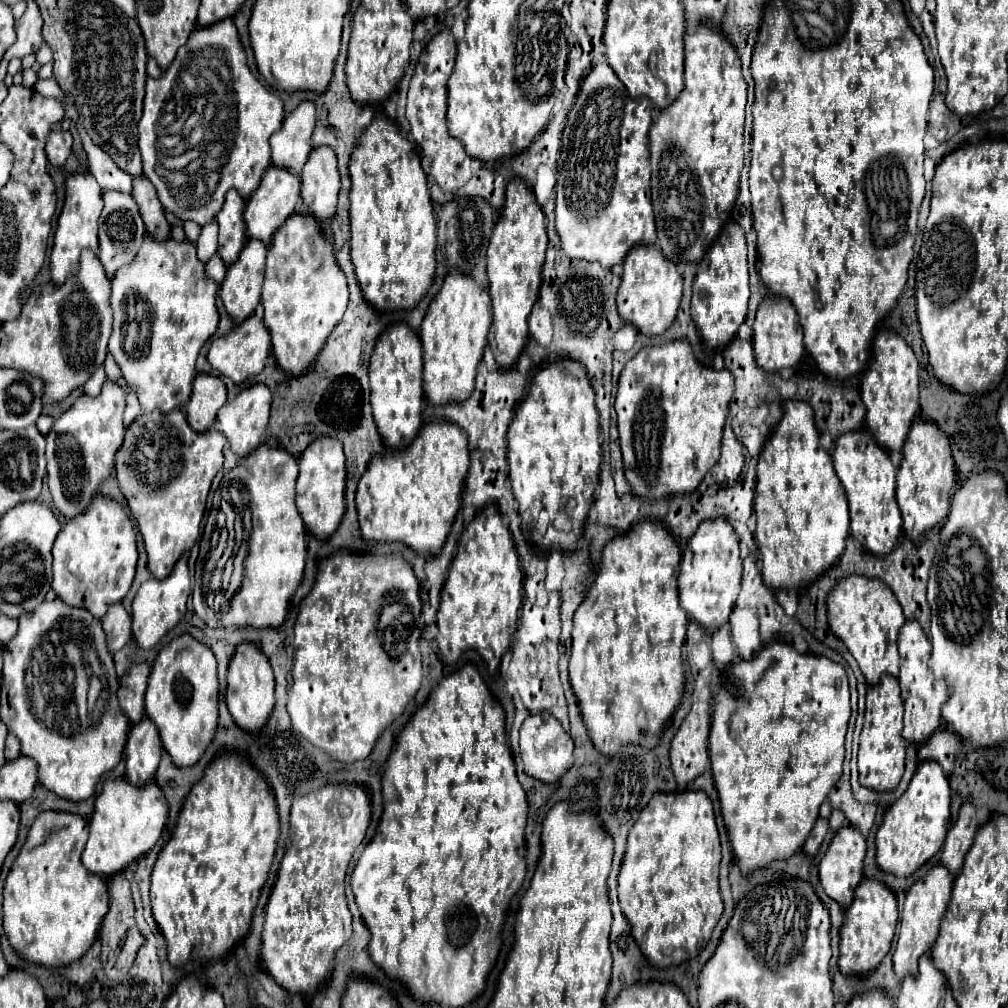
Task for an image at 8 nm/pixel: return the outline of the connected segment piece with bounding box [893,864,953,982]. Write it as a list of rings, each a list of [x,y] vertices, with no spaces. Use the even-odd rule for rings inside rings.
[[[941,864],[935,866],[933,870],[927,872],[923,880],[917,880],[911,890],[905,896],[905,906],[903,906],[903,916],[901,916],[901,932],[897,940],[897,948],[893,954],[893,970],[899,982],[903,982],[905,976],[915,976],[917,974],[917,962],[923,954],[927,954],[935,938],[939,934],[941,920],[947,912],[947,904],[951,900],[951,888],[953,888],[953,876],[943,868]]]

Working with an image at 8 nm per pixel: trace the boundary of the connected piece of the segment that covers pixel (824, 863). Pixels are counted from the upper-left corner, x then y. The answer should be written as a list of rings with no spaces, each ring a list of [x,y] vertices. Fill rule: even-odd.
[[[841,828],[819,864],[823,890],[843,908],[853,902],[855,888],[863,878],[863,858],[865,838],[853,828]]]

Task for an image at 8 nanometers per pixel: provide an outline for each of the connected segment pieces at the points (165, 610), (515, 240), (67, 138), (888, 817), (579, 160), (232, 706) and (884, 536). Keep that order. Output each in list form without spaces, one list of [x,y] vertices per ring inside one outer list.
[[[181,558],[175,564],[175,570],[165,578],[165,580],[155,580],[149,578],[147,582],[141,584],[137,596],[133,598],[131,606],[131,616],[133,616],[133,640],[139,648],[149,650],[153,648],[187,612],[187,598],[191,594],[191,580],[189,568],[187,568],[187,558]]]
[[[513,178],[507,186],[505,208],[495,224],[489,248],[487,248],[487,278],[489,296],[493,300],[493,326],[489,330],[489,346],[497,364],[503,370],[517,364],[529,336],[529,314],[539,298],[541,268],[547,250],[547,226],[545,214],[535,200],[533,190],[521,178]]]
[[[65,130],[49,132],[47,142],[45,142],[45,154],[47,154],[49,164],[61,166],[71,156],[71,146],[73,146],[71,132],[65,132]]]
[[[923,762],[911,780],[911,786],[891,806],[877,830],[877,866],[893,876],[907,878],[919,866],[929,862],[943,846],[951,822],[951,792],[947,776],[937,762]]]
[[[595,64],[587,78],[583,78],[581,90],[575,98],[575,106],[567,116],[567,124],[561,134],[561,152],[557,160],[559,182],[555,190],[555,216],[561,246],[569,256],[581,256],[587,262],[599,262],[603,268],[611,268],[615,264],[621,264],[633,246],[655,244],[649,128],[651,102],[645,98],[633,100],[609,64]]]
[[[241,644],[235,650],[231,664],[229,664],[227,694],[225,694],[229,712],[241,730],[257,732],[259,728],[265,726],[265,722],[273,710],[273,704],[275,704],[273,688],[275,688],[275,680],[273,680],[273,670],[271,670],[271,664],[267,662],[267,656],[257,646]]]
[[[865,430],[843,434],[833,450],[835,472],[847,492],[851,514],[851,536],[875,556],[887,556],[897,546],[901,528],[901,512],[895,500],[895,466],[889,454]]]

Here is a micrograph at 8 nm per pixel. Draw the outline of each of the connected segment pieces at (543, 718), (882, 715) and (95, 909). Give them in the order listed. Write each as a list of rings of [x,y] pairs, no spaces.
[[[539,712],[531,714],[521,724],[521,758],[525,764],[525,774],[531,778],[537,778],[541,782],[553,784],[565,776],[565,772],[573,766],[573,738],[563,730],[563,726],[557,722],[553,714]]]
[[[883,676],[879,684],[867,688],[867,712],[861,730],[859,744],[859,784],[871,790],[895,790],[905,772],[907,742],[901,736],[903,730],[903,700],[899,682],[893,676]]]
[[[41,812],[29,830],[27,842],[17,856],[3,890],[3,930],[17,954],[27,962],[41,964],[45,968],[67,966],[87,952],[95,942],[101,922],[109,910],[109,894],[101,876],[89,874],[81,864],[81,852],[85,848],[89,824],[85,818],[65,812]]]

